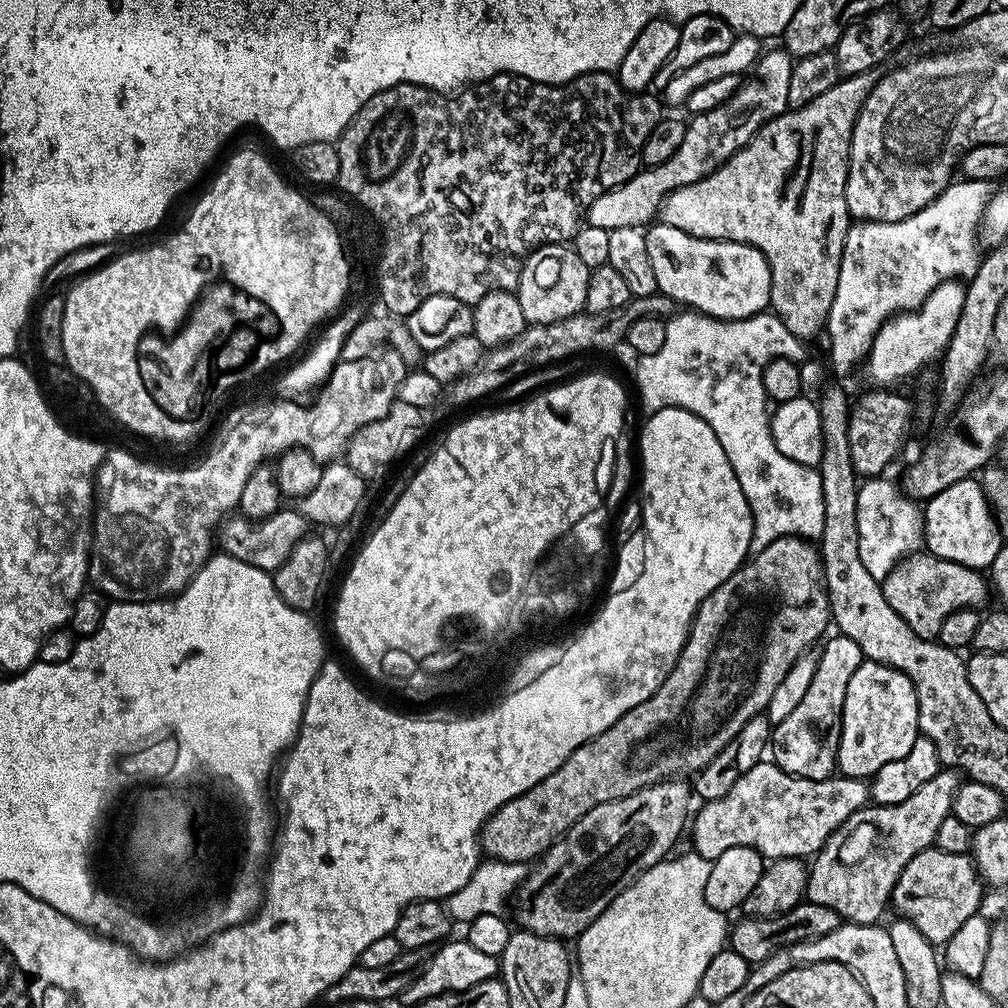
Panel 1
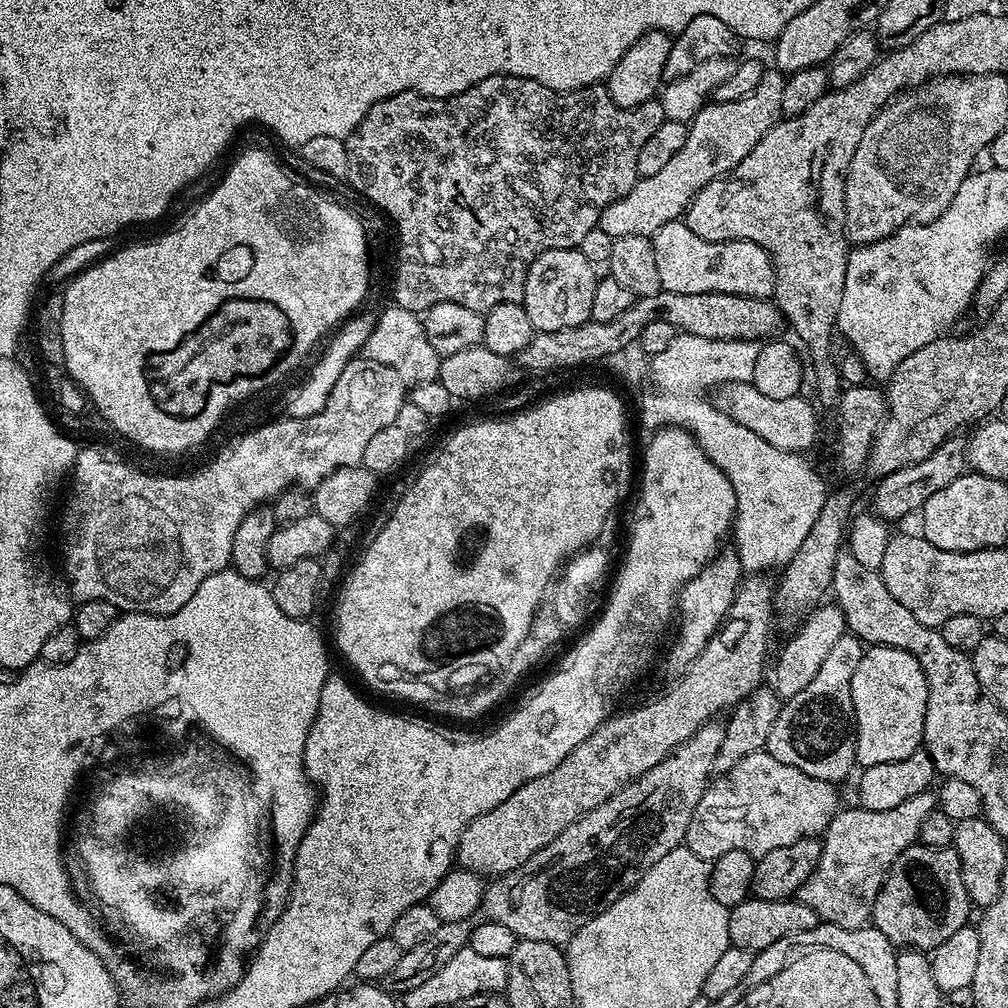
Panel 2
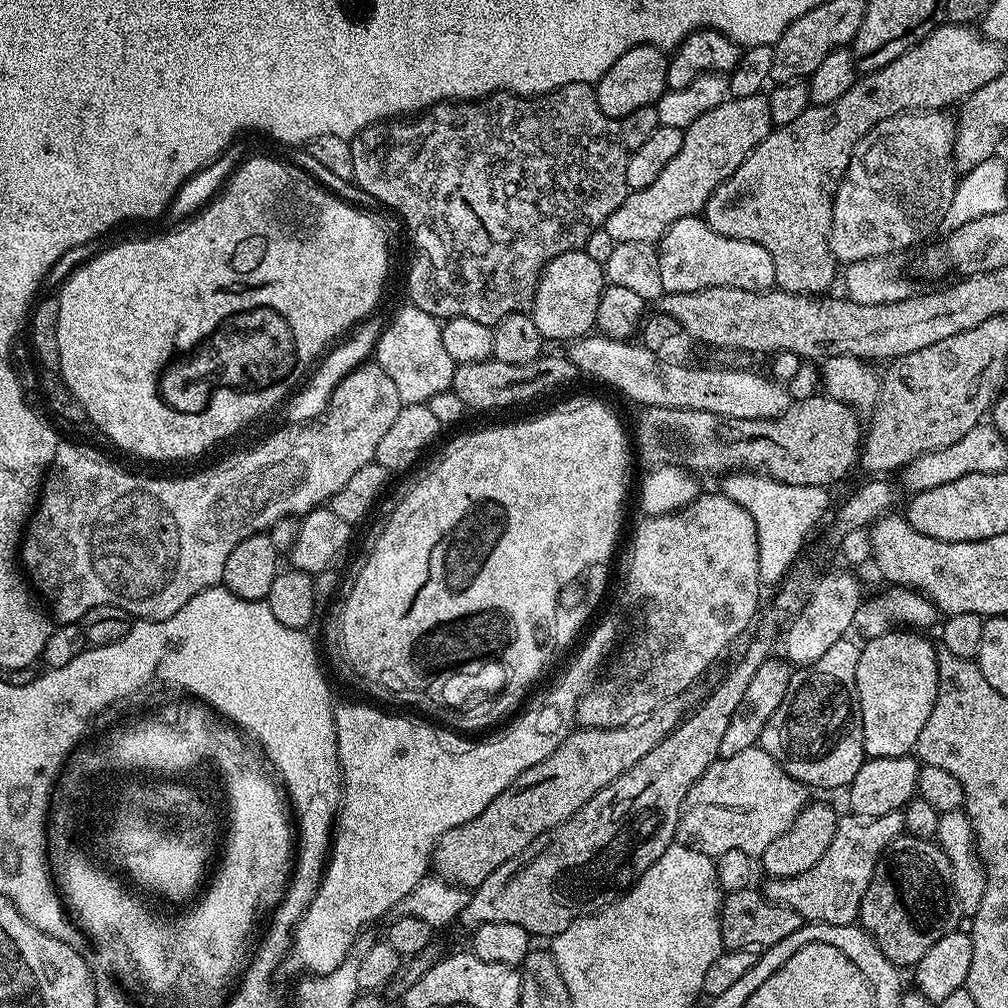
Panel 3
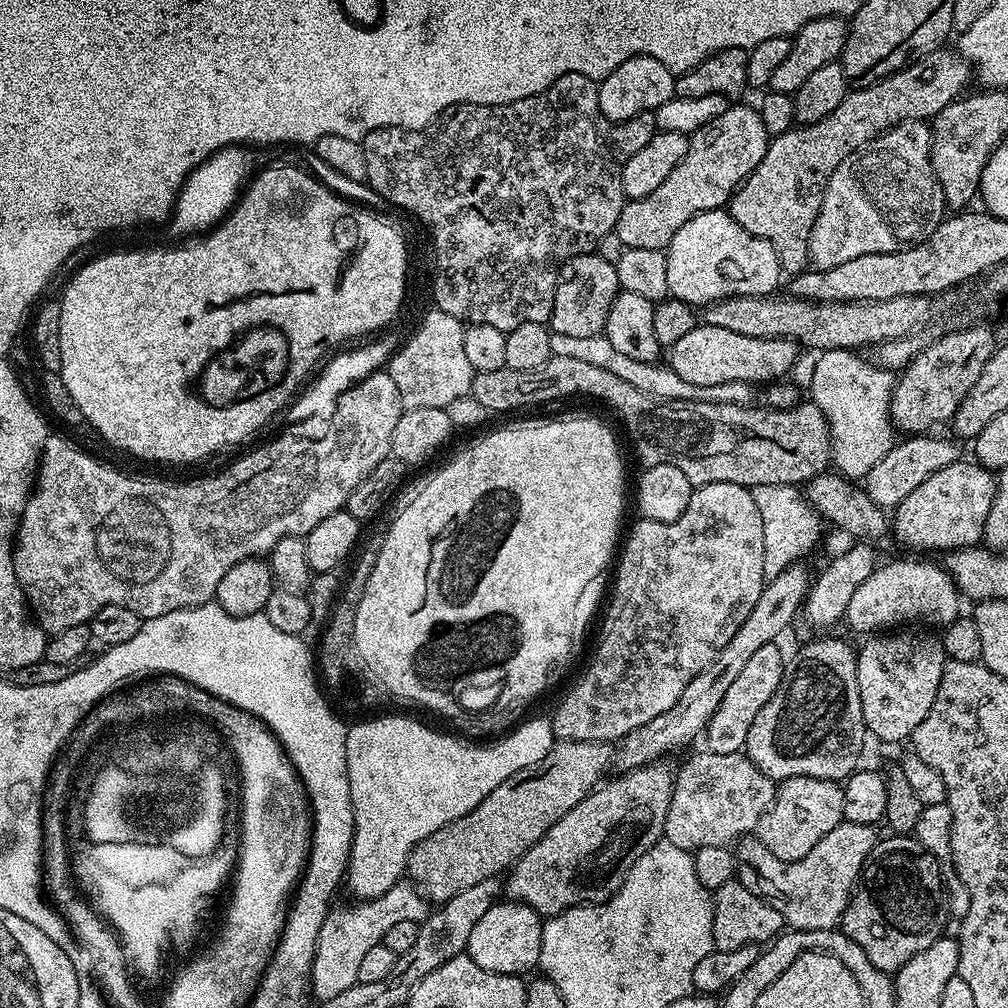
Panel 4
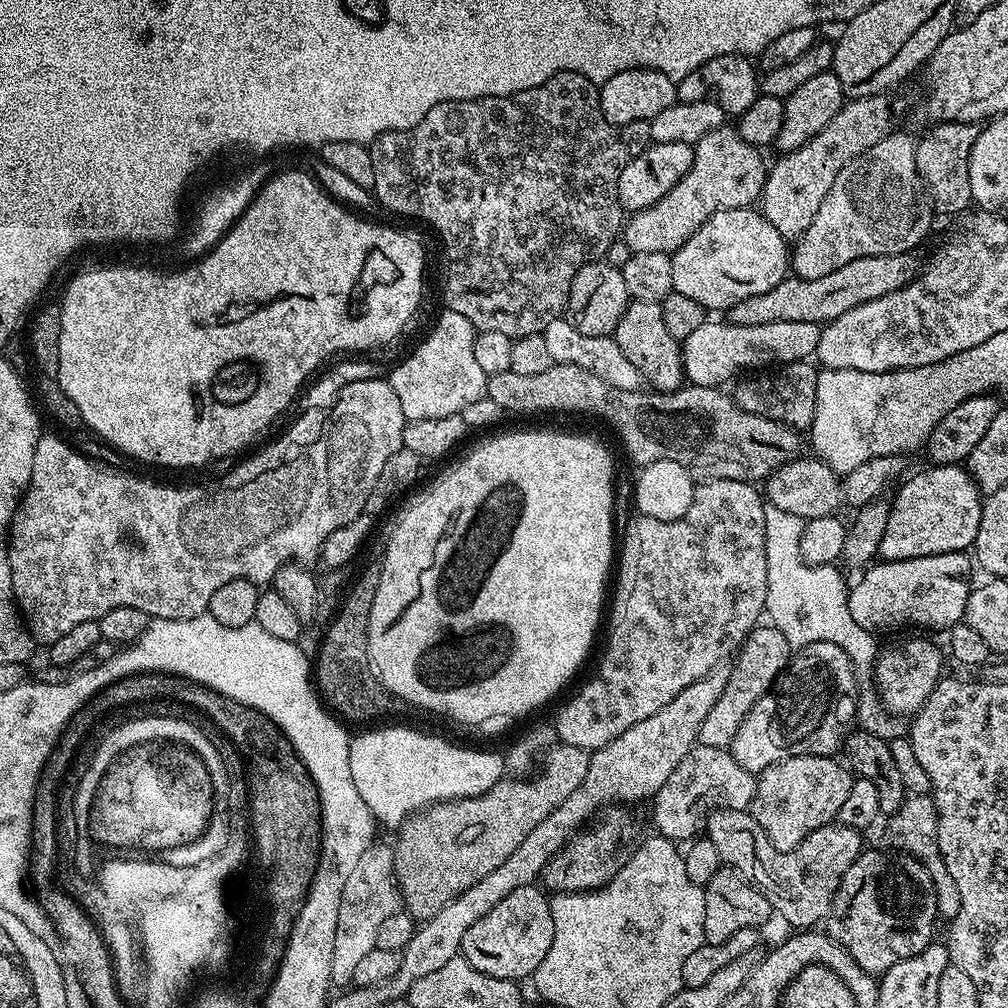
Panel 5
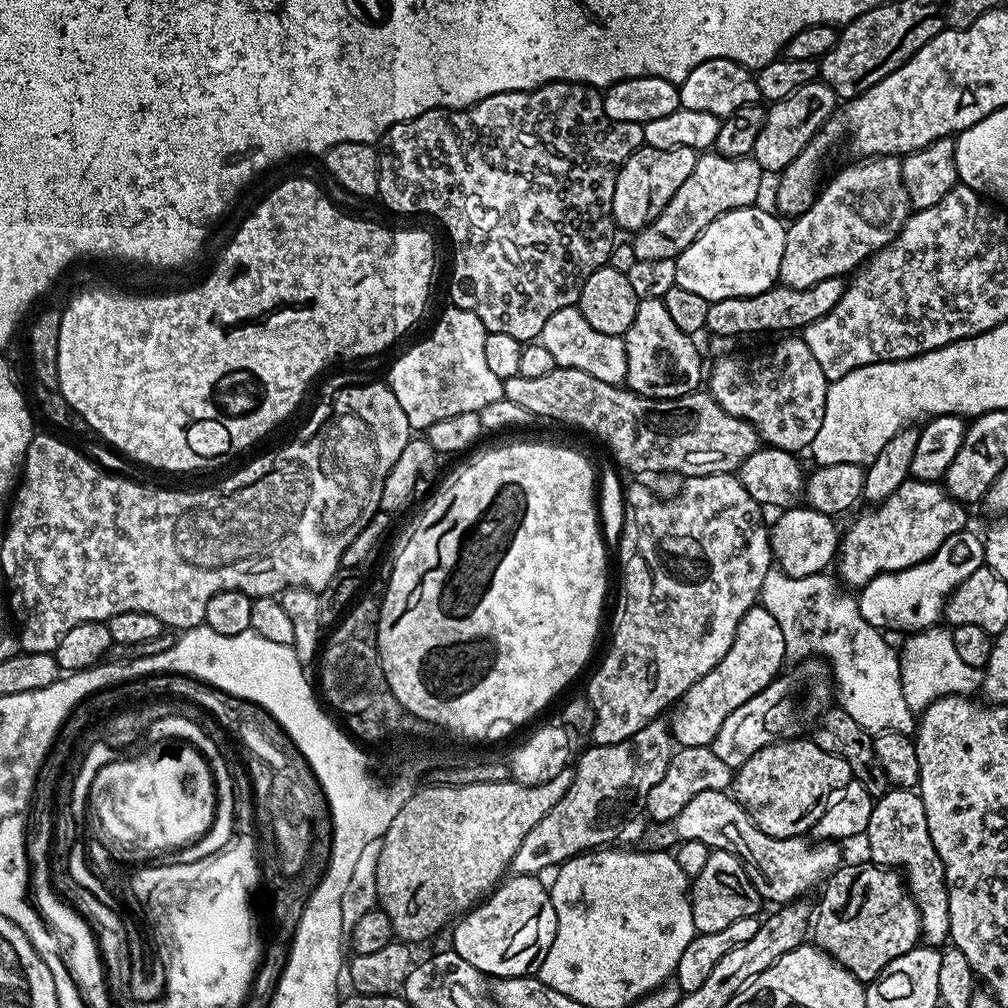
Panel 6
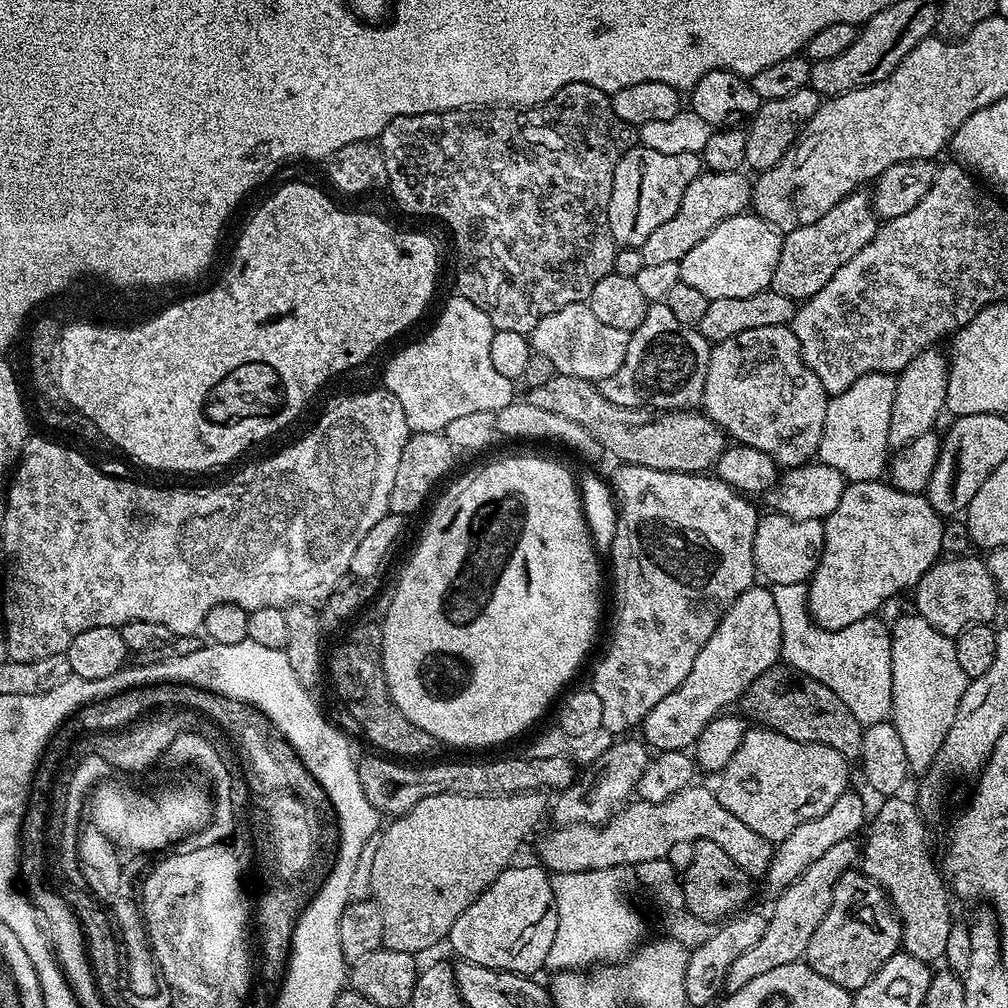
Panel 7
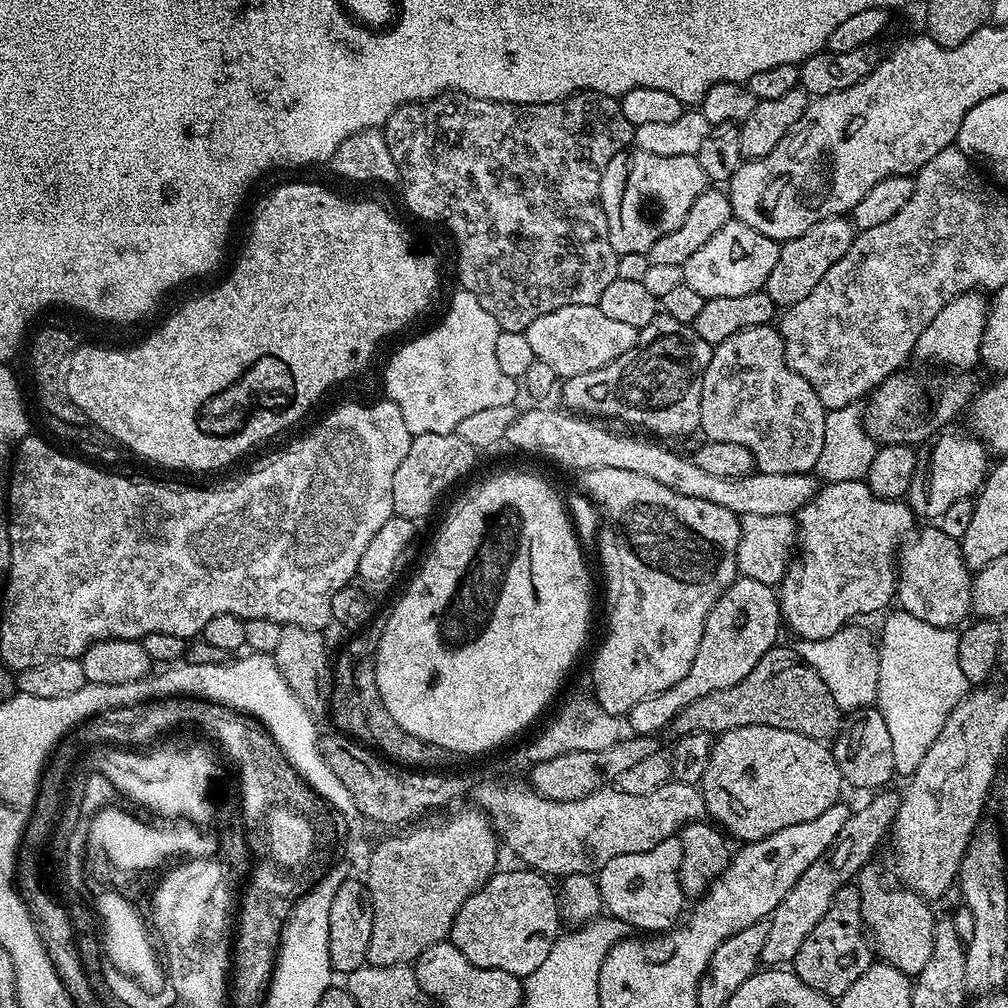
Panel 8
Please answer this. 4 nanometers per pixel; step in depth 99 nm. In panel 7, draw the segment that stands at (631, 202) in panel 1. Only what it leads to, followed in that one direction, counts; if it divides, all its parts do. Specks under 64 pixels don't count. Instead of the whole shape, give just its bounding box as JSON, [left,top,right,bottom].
[639,171,753,266]

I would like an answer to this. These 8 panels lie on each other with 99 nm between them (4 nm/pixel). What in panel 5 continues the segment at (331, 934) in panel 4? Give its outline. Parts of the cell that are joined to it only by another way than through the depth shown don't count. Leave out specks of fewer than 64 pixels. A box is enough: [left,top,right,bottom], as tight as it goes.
[330,842,401,986]

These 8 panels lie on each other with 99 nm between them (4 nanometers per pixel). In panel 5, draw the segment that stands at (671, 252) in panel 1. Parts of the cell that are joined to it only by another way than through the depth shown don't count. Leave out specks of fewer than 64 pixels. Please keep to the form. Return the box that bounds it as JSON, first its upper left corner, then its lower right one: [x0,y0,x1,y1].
[671,206,790,310]

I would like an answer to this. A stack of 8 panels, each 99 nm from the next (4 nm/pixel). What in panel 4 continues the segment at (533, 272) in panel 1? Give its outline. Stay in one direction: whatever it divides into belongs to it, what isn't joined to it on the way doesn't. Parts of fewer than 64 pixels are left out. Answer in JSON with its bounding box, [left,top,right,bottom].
[550,254,622,338]

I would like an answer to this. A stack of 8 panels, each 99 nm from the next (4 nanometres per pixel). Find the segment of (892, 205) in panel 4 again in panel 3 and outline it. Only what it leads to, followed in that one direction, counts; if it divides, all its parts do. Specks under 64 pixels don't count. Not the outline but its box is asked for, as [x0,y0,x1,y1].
[828,110,958,265]

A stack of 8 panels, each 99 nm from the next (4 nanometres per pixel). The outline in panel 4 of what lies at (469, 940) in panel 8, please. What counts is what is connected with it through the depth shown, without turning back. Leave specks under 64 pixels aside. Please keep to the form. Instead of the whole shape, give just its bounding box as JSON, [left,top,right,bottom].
[466,902,542,976]

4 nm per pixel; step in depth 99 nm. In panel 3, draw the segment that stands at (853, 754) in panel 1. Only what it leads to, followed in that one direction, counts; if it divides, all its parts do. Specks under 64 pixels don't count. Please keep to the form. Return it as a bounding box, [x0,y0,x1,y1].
[856,630,938,758]

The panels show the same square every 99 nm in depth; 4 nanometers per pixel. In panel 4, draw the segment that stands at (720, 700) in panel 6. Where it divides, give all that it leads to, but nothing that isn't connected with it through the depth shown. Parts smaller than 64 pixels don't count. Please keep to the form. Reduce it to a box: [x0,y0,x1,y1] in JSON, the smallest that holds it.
[702,642,786,754]

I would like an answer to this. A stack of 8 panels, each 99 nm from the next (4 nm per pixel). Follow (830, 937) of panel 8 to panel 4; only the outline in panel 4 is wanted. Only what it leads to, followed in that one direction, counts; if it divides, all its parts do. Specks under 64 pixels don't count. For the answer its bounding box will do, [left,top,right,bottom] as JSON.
[839,834,950,974]

